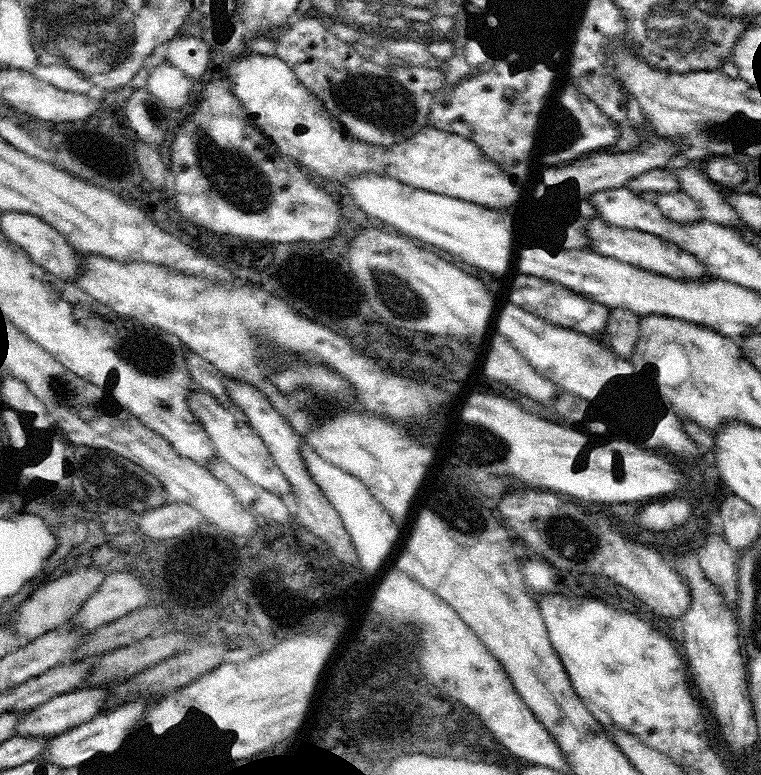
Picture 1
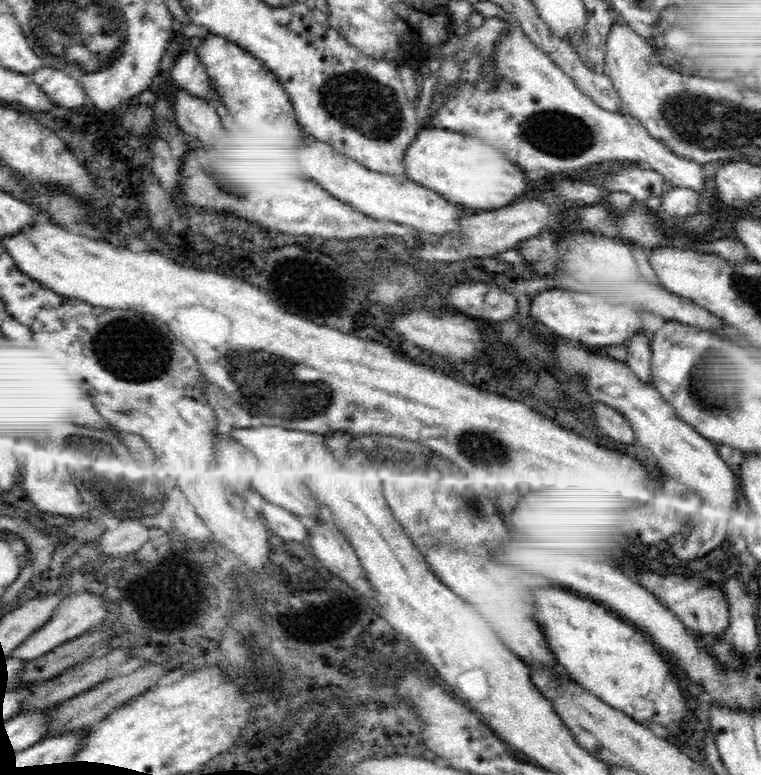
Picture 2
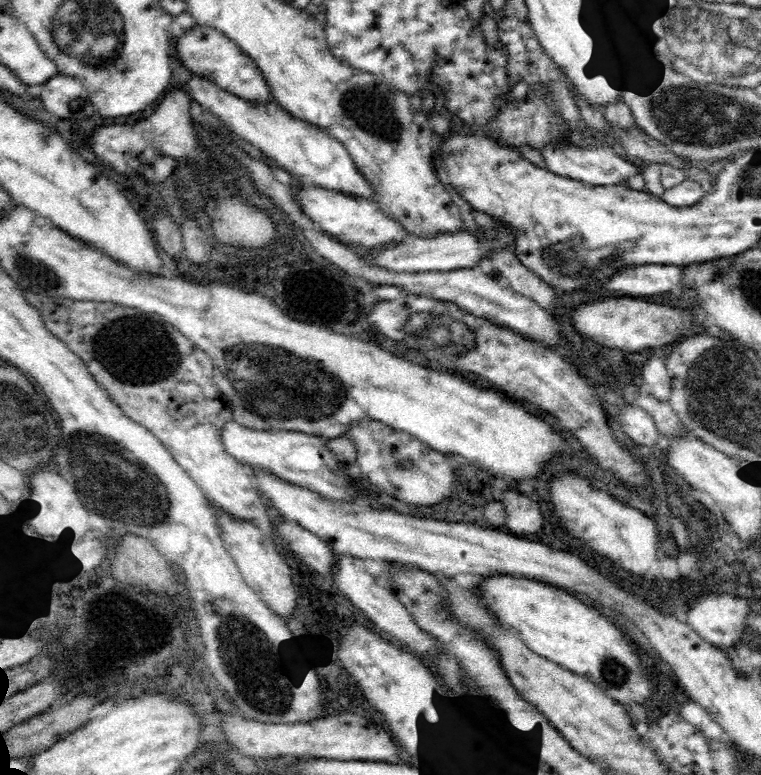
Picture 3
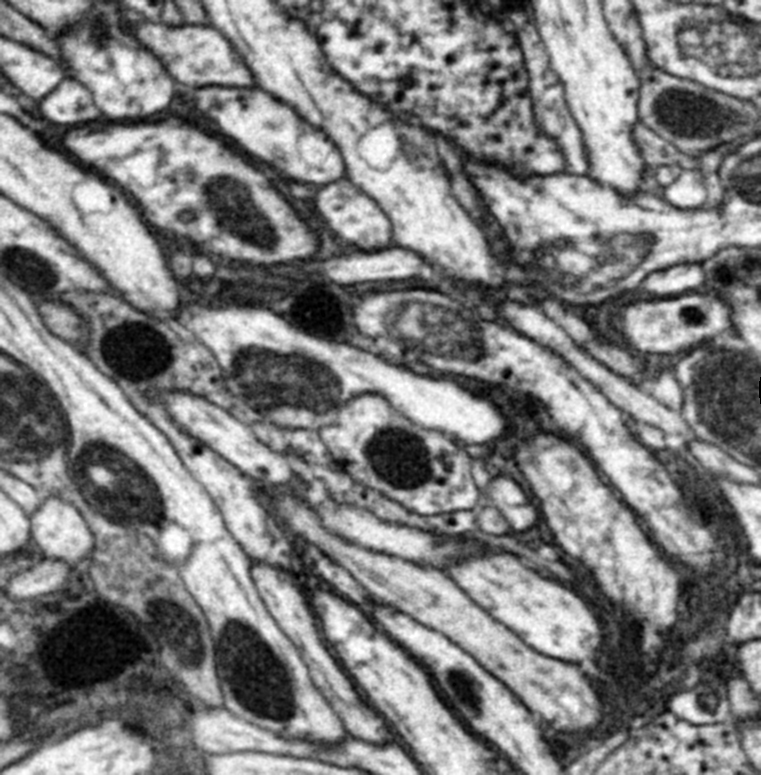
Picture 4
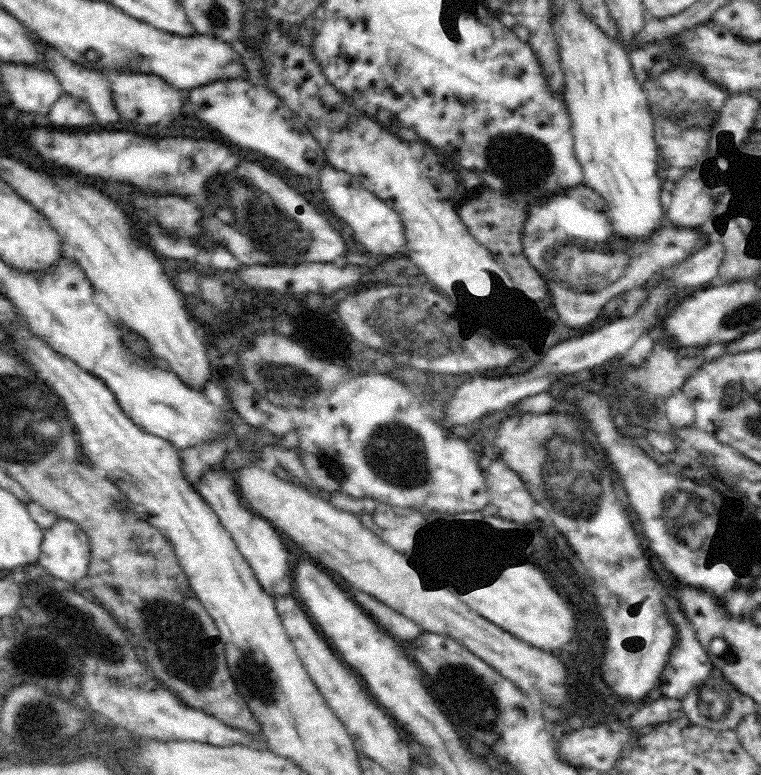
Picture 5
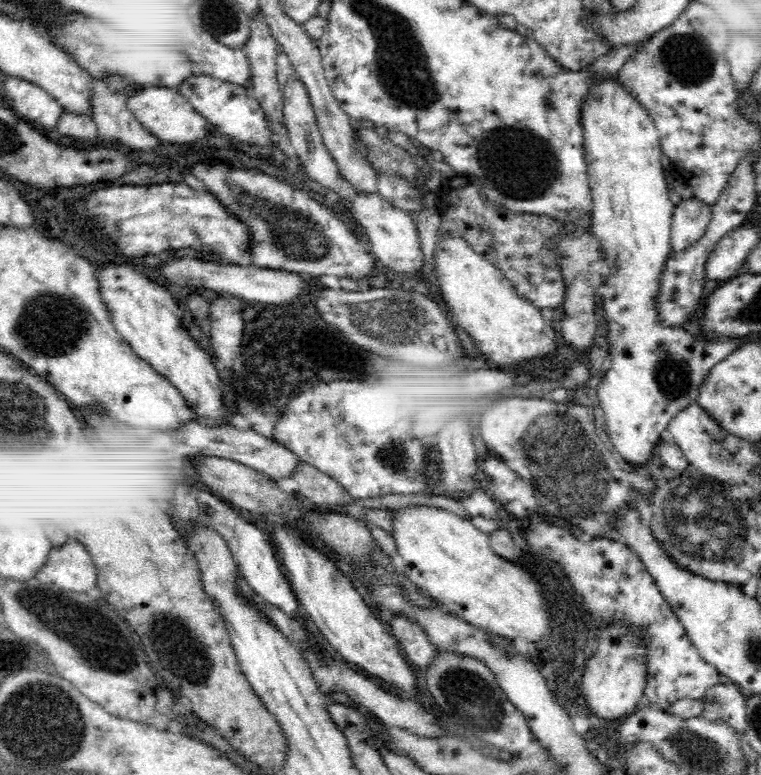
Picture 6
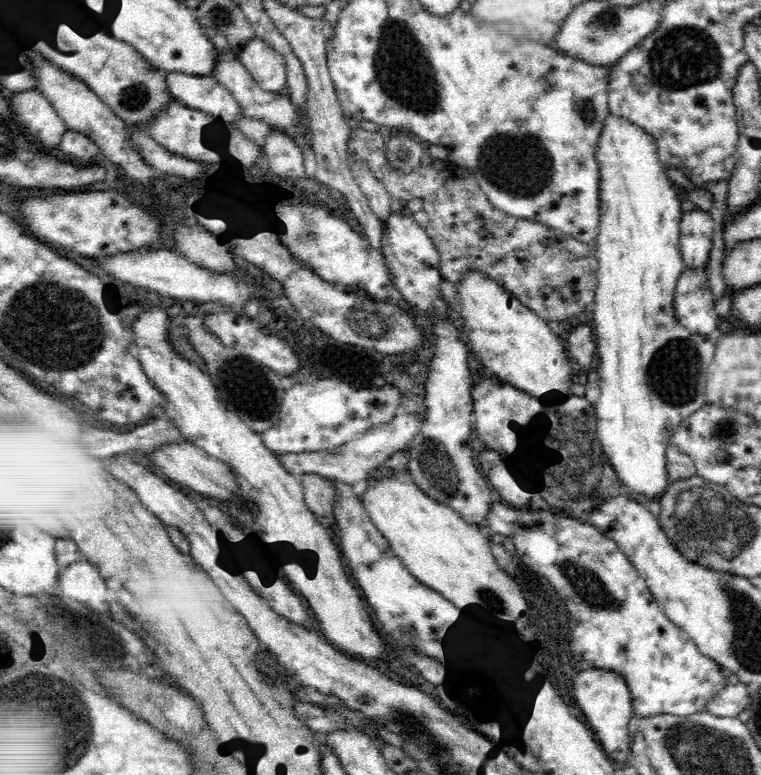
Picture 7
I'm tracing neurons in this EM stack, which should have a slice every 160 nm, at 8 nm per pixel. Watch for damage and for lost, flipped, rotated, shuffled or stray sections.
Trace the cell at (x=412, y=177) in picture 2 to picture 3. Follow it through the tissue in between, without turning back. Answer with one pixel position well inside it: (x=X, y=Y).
(x=570, y=234)

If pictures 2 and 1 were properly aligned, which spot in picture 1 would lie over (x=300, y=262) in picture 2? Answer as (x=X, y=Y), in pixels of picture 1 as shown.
(x=317, y=268)

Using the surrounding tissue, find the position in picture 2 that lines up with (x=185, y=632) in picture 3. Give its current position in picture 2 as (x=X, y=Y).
(x=190, y=633)

